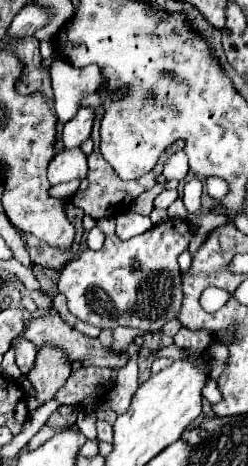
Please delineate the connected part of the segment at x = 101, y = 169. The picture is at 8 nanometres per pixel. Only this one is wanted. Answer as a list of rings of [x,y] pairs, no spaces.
[[[102,108],[99,112],[96,112],[97,115],[95,123],[93,123],[93,131],[91,131],[90,135],[91,139],[95,141],[95,149],[93,149],[93,152],[87,157],[87,179],[89,185],[87,185],[85,191],[77,191],[77,193],[73,195],[73,199],[71,199],[71,203],[73,203],[75,207],[83,209],[85,215],[89,215],[89,217],[93,217],[93,219],[101,219],[101,217],[115,217],[115,215],[119,215],[119,213],[125,213],[127,207],[133,203],[133,199],[135,199],[137,195],[141,195],[143,191],[149,191],[149,189],[155,185],[155,177],[161,173],[161,167],[155,167],[153,171],[149,171],[147,175],[143,175],[143,177],[139,177],[139,179],[135,179],[135,181],[121,181],[121,179],[115,175],[115,171],[111,169],[111,165],[109,165],[109,163],[103,159],[103,155],[101,155],[100,124]]]

